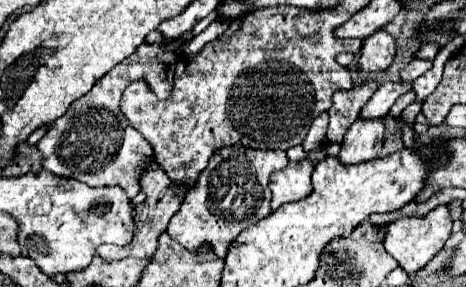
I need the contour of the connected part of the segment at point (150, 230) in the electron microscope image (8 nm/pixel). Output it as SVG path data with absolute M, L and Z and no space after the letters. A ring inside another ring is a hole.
M150 163L150 171L146 171L146 175L142 175L142 193L146 193L146 201L142 205L136 205L136 229L134 229L134 239L130 245L126 247L98 247L96 255L102 257L104 261L112 263L112 261L120 261L126 257L138 257L138 259L152 259L156 249L158 249L158 237L166 231L168 221L172 219L172 215L178 211L184 195L182 195L182 187L170 187L170 179L166 179L166 173L158 167L158 163Z

